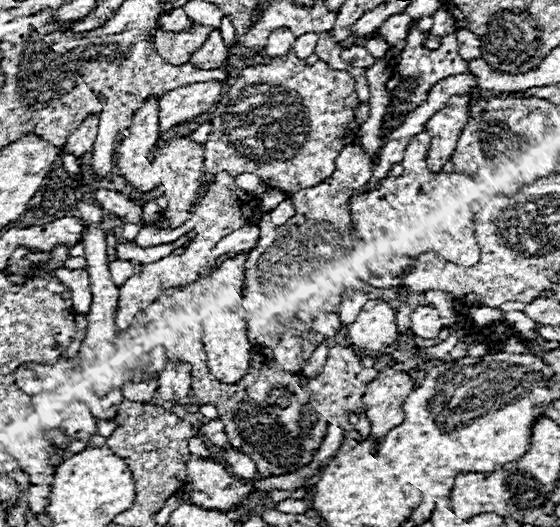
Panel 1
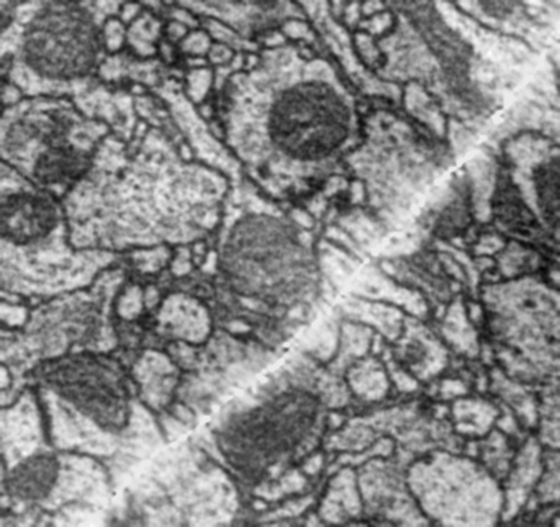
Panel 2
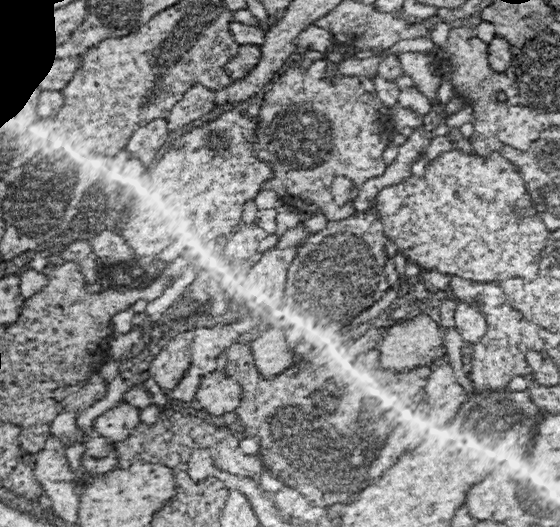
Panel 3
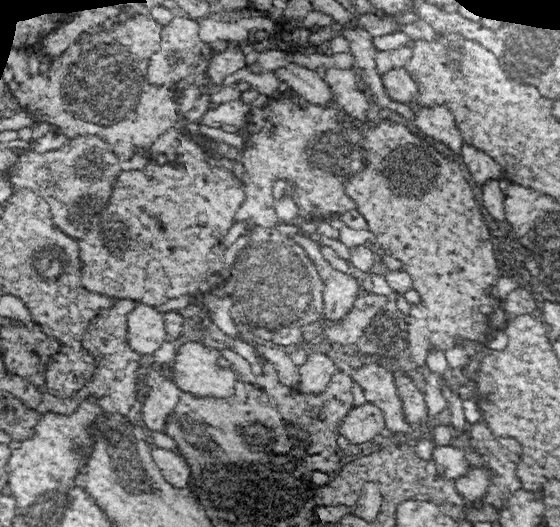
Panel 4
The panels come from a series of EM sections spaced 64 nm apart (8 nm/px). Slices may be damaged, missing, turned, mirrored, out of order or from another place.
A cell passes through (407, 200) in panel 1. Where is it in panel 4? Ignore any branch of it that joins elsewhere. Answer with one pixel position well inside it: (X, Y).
(166, 232)

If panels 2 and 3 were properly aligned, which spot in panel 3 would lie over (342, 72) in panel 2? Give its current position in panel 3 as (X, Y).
(268, 85)

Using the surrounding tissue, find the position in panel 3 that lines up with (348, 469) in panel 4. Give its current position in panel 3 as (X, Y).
(223, 439)

